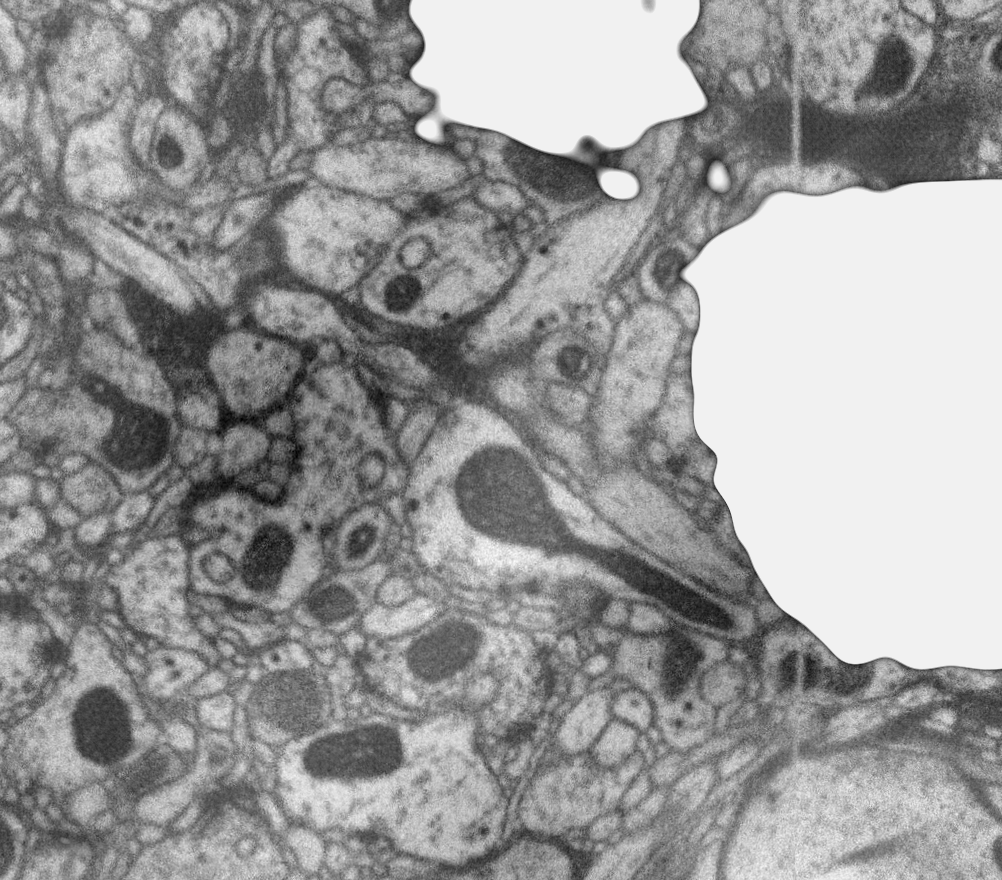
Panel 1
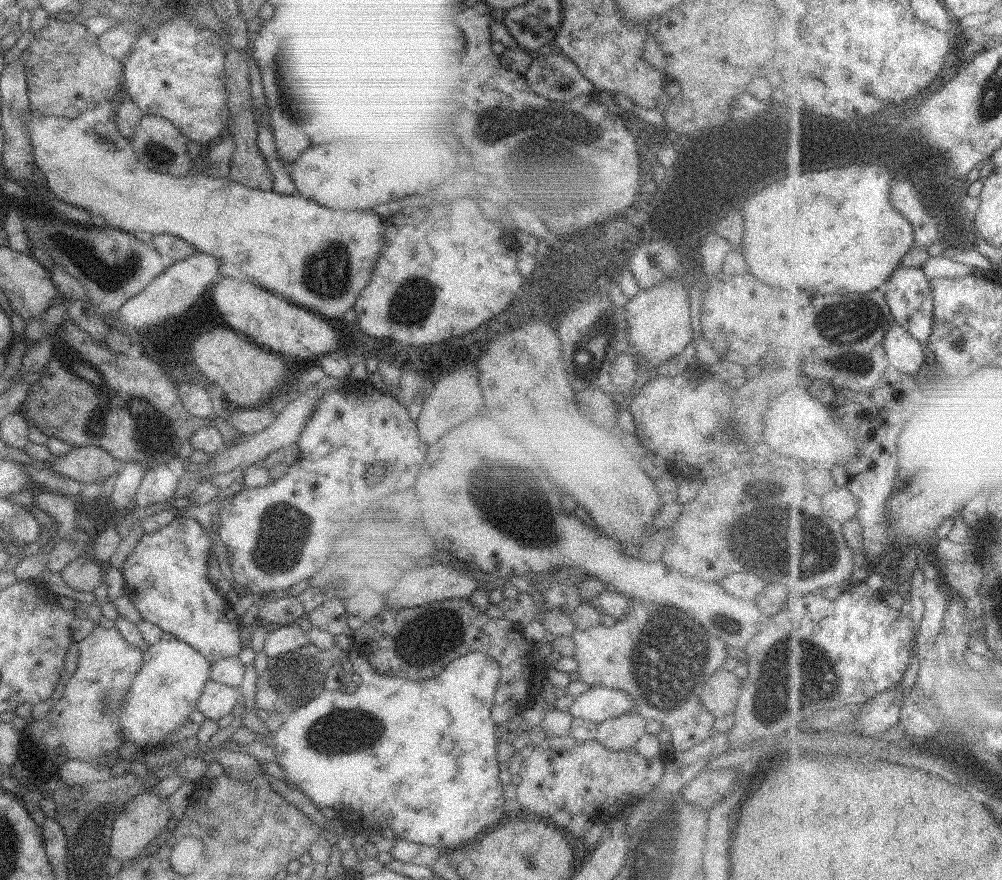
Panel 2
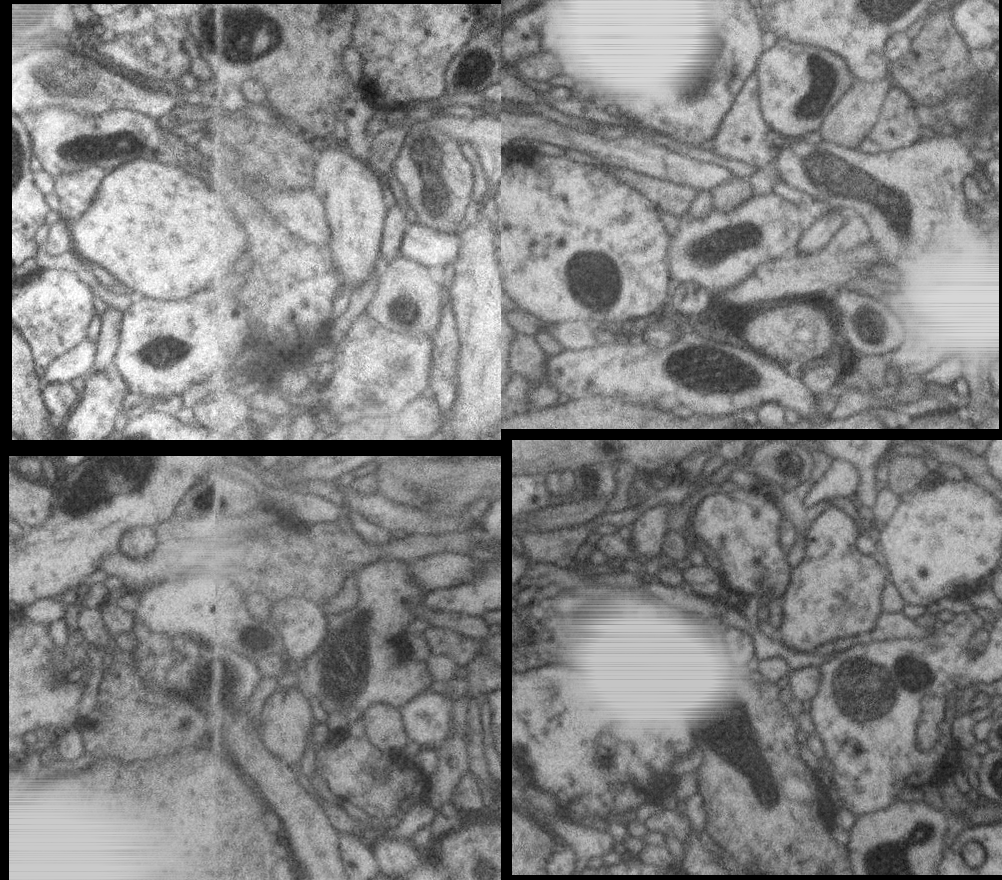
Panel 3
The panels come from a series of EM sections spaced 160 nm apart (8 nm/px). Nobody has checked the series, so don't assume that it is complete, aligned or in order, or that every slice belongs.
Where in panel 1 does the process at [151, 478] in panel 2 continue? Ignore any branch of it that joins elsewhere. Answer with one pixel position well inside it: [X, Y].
[130, 513]

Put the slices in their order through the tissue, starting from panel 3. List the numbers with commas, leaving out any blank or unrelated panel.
3, 2, 1

